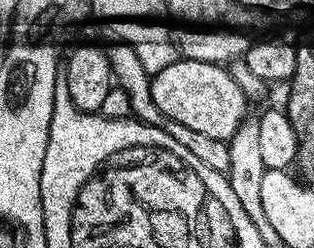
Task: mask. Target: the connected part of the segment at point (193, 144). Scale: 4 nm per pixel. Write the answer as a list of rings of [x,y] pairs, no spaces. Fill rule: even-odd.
[[[117,44],[113,51],[108,51],[107,57],[109,67],[113,69],[113,81],[118,87],[127,92],[127,100],[129,101],[129,113],[136,118],[138,122],[159,128],[163,132],[167,132],[167,136],[171,136],[175,140],[179,140],[179,144],[183,144],[183,148],[187,148],[198,158],[202,164],[207,164],[207,168],[215,168],[215,172],[228,175],[229,172],[229,143],[224,138],[216,138],[215,136],[206,136],[204,132],[195,132],[195,128],[187,128],[187,124],[179,124],[179,120],[171,120],[163,112],[159,112],[159,108],[155,104],[155,96],[151,96],[149,91],[150,71],[145,71],[146,64],[143,58],[137,54],[137,51],[128,44]]]

